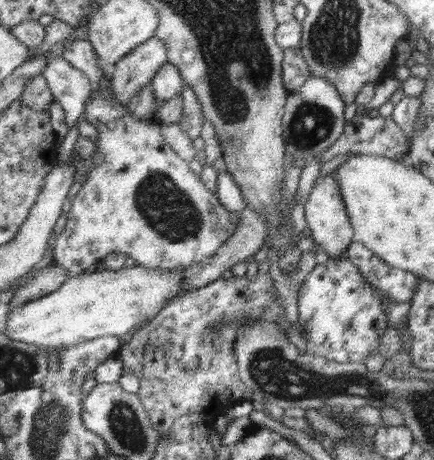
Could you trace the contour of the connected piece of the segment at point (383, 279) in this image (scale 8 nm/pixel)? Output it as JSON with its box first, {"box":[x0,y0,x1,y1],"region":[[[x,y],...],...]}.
{"box":[342,240,418,303],"region":[[[353,240],[342,255],[354,263],[362,278],[369,282],[370,286],[384,291],[389,300],[410,303],[411,296],[417,291],[418,277],[415,274],[386,264],[368,248]]]}

